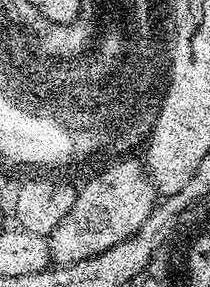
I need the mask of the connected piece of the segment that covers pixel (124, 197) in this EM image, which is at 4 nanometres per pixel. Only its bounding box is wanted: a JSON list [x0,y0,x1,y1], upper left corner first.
[47,158,158,265]

